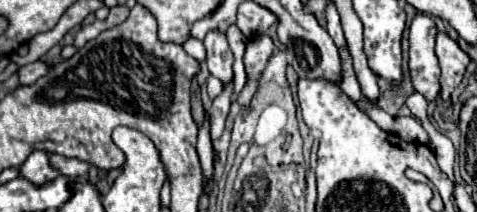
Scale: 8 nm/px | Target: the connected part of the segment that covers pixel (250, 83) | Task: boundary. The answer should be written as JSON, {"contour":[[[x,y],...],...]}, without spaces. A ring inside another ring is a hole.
{"contour":[[[258,36],[248,40],[244,52],[244,68],[246,68],[246,86],[237,96],[237,102],[244,108],[250,104],[254,92],[258,90],[258,82],[262,70],[266,68],[270,56],[274,52],[274,42],[270,36]]]}

